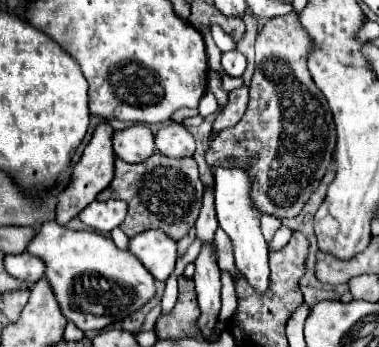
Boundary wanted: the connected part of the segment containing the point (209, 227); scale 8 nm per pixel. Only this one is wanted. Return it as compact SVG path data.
M210 184L204 188L202 210L196 220L196 236L202 242L212 242L216 228L218 228L218 220L216 220L216 212L214 212L214 184Z

